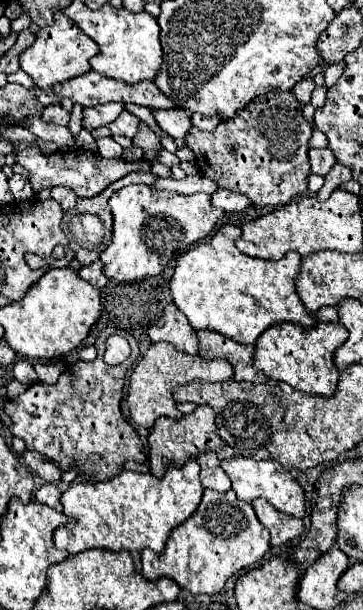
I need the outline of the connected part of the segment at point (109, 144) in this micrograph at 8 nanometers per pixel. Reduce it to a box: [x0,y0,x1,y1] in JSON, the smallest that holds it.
[97,138,123,158]

